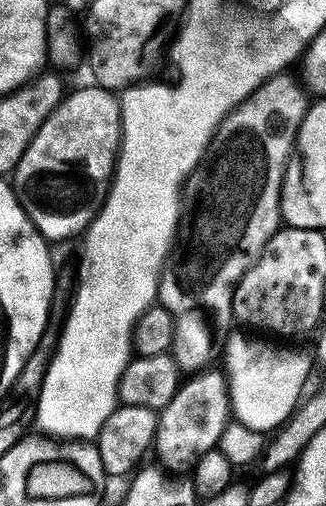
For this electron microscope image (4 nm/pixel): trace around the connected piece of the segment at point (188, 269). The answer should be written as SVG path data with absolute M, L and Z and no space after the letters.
M289 74L272 76L267 82L263 82L258 88L247 97L238 108L233 108L225 116L225 120L217 127L217 132L213 136L213 141L209 143L209 147L205 150L205 157L193 167L193 172L187 179L181 189L181 218L177 221L177 235L173 241L173 246L169 250L169 259L165 261L165 266L161 270L161 281L157 283L157 295L159 297L160 307L168 310L173 315L173 347L171 355L174 362L177 363L178 369L182 373L200 374L210 367L209 364L213 359L218 359L219 353L222 351L223 345L227 339L227 335L234 327L233 318L233 289L243 278L243 274L247 274L247 270L254 262L261 257L263 250L267 246L267 242L282 227L281 219L281 186L286 183L285 167L289 164L289 155L292 157L295 152L297 142L297 131L301 128L301 123L309 110L310 101L305 100L307 92L304 87L299 86L298 81L292 80Z

